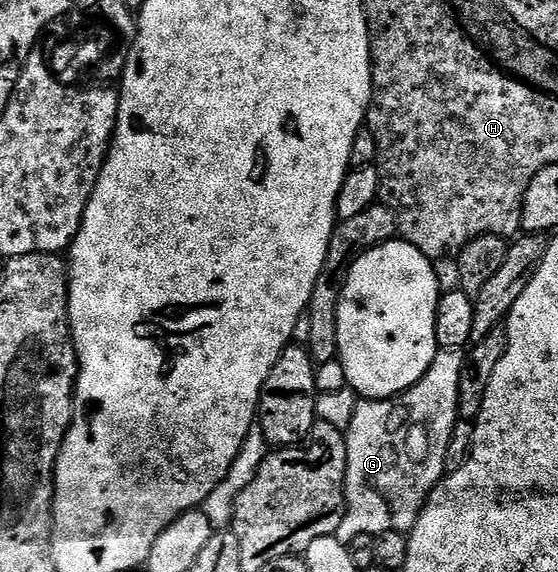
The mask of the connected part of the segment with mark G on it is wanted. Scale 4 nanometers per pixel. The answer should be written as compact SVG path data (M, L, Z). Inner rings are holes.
M440 350L423 379L406 393L385 401L358 400L354 418L344 432L347 443L345 504L373 509L365 521L374 534L383 531L408 534L431 491L446 476L447 443L451 443L451 431L459 420L459 375L465 359L462 350Z

